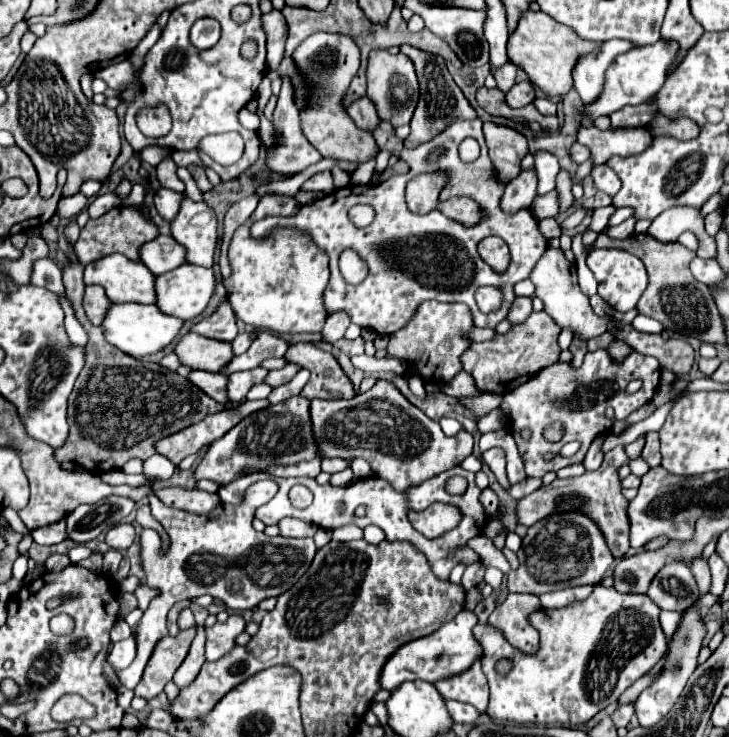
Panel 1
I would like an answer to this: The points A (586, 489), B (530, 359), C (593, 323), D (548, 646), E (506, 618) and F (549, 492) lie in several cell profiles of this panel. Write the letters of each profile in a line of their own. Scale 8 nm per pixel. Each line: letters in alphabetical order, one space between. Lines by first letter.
A F
B
C
D
E

